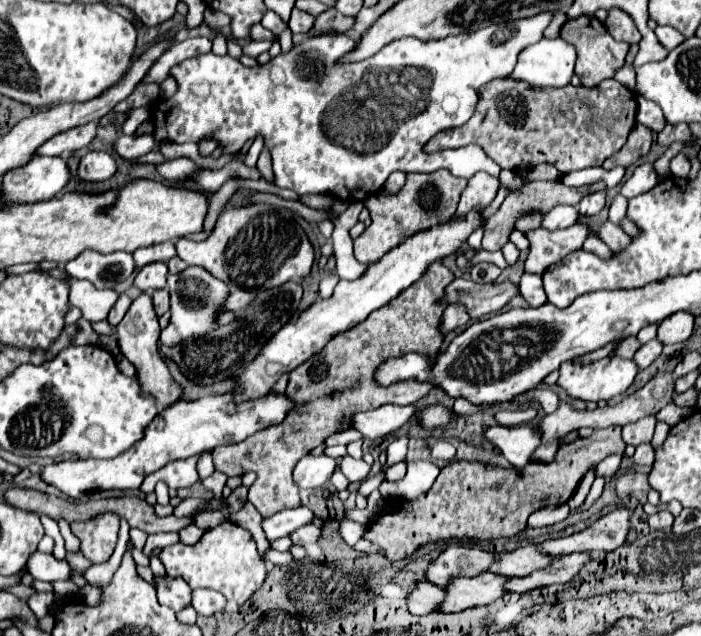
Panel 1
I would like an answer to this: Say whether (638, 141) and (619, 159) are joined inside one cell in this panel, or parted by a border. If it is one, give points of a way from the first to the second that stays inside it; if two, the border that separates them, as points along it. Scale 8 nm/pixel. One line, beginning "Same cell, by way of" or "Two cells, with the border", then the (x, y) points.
Same cell, by way of (630, 152)

